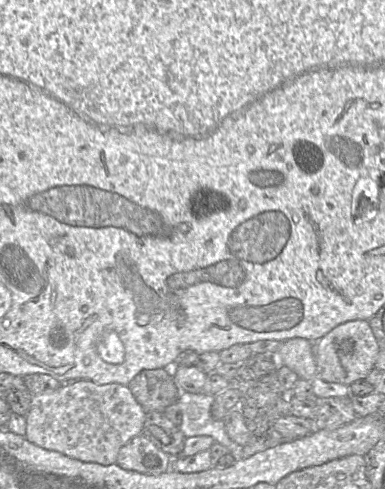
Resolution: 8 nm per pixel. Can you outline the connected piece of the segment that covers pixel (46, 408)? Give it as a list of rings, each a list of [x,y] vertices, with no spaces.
[[[79,380],[73,384],[35,394],[27,413],[25,438],[44,449],[60,452],[83,462],[101,465],[114,464],[119,450],[135,436],[142,434],[146,412],[135,400],[127,385],[110,383],[98,385],[90,380]]]

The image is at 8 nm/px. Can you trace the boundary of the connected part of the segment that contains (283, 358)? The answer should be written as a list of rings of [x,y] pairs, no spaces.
[[[291,338],[281,343],[277,351],[279,365],[293,370],[300,379],[316,377],[314,343],[304,338]]]

